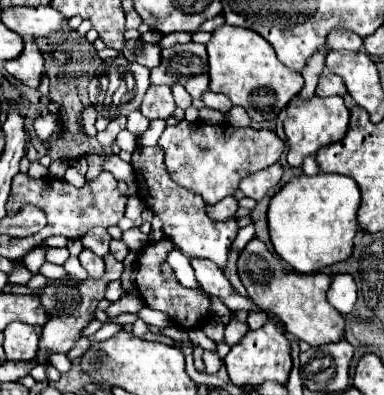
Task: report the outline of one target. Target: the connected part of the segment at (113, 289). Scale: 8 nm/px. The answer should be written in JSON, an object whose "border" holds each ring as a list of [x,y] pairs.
{"border":[[[114,280],[108,284],[108,290],[106,290],[106,300],[114,302],[114,300],[120,300],[120,296],[124,296],[124,288],[122,288],[122,282],[120,280]]]}

